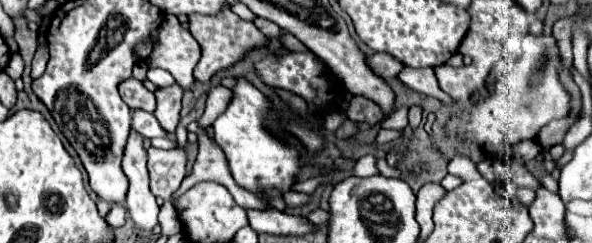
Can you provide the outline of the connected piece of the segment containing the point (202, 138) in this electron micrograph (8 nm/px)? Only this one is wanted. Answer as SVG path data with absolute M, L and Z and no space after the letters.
M190 123L188 125L190 131L194 131L198 135L198 145L200 145L200 151L198 151L198 159L192 167L192 173L182 181L178 191L174 193L171 197L171 202L174 204L174 201L180 196L180 193L184 193L186 189L190 189L192 185L196 185L198 181L218 181L222 183L224 187L232 187L236 185L232 175L230 175L230 167L226 163L226 155L224 151L216 145L216 141L208 135L208 131L198 123Z

